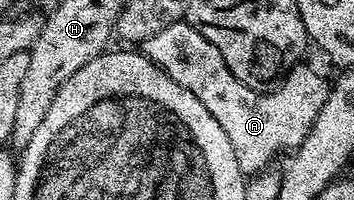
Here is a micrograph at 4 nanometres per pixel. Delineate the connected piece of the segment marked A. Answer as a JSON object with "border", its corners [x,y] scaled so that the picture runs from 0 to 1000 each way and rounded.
{"border":[[[523,95],[500,100],[486,130],[463,130],[463,150],[452,150],[452,170],[429,170],[429,190],[401,205],[395,255],[444,340],[463,350],[463,370],[475,370],[475,390],[486,390],[486,410],[520,430],[520,450],[542,450],[542,470],[554,470],[554,490],[565,490],[576,550],[588,550],[588,570],[599,570],[599,590],[610,590],[610,610],[621,610],[621,630],[633,630],[633,670],[644,670],[644,710],[655,710],[655,770],[667,770],[667,810],[684,865],[706,890],[760,845],[766,835],[763,795],[782,760],[811,755],[808,765],[816,765],[847,735],[864,675],[873,670],[876,635],[887,625],[893,570],[904,570],[904,540],[915,530],[932,465],[927,400],[918,400],[904,365],[884,360],[864,310],[833,320],[760,450],[720,450],[689,430],[689,410],[678,410],[667,390],[667,370],[655,370],[655,350],[644,350],[621,250],[610,250],[610,230],[599,230],[599,210],[588,210],[588,190],[576,190],[576,170],[565,170],[540,120],[525,115]]]}

